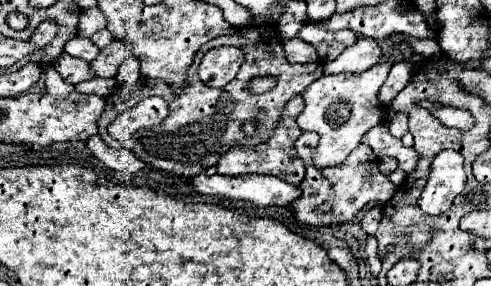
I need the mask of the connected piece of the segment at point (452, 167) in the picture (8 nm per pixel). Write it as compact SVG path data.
M452 149L440 151L432 165L428 183L418 199L418 205L428 215L442 215L454 201L454 197L464 189L463 156Z

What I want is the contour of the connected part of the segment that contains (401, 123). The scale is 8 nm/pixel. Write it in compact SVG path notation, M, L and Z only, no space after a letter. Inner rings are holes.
M396 113L388 127L394 137L404 137L408 133L408 117L404 113Z

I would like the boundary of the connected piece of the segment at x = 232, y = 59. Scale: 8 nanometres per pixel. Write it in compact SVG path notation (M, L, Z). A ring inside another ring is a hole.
M218 47L204 55L198 75L200 79L210 87L224 87L228 81L232 81L242 65L242 51L238 47Z

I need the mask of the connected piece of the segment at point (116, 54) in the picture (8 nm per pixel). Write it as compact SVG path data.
M112 41L100 51L100 55L90 65L96 77L116 77L118 67L126 57L130 57L128 45L124 45L124 41Z

